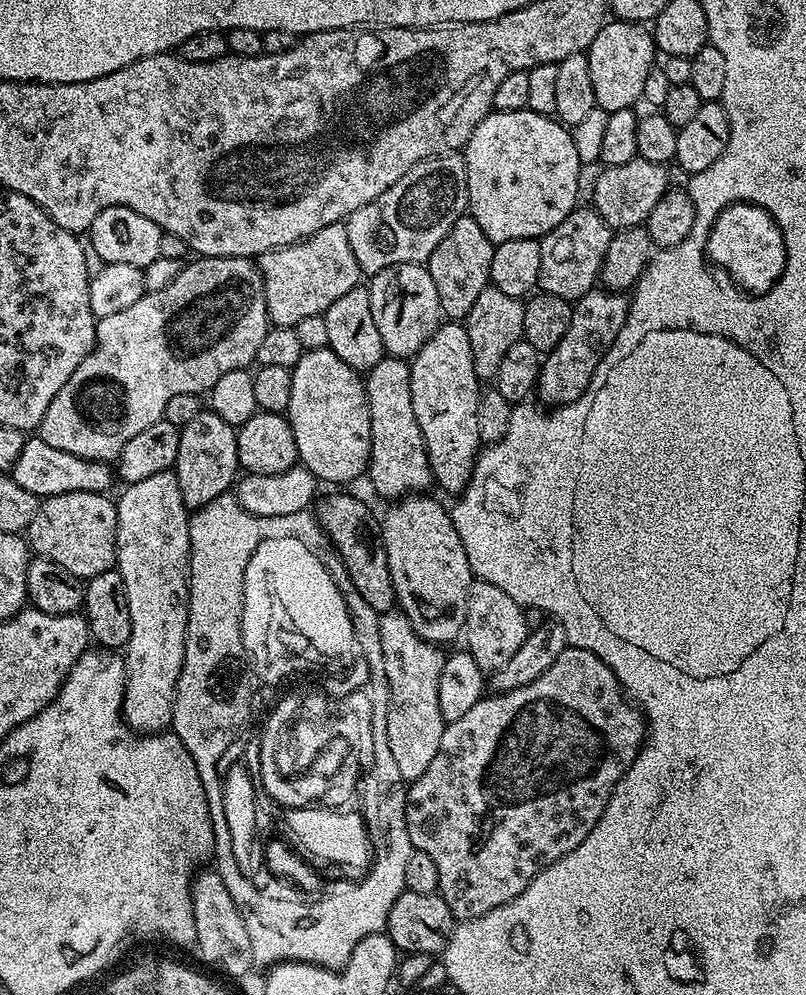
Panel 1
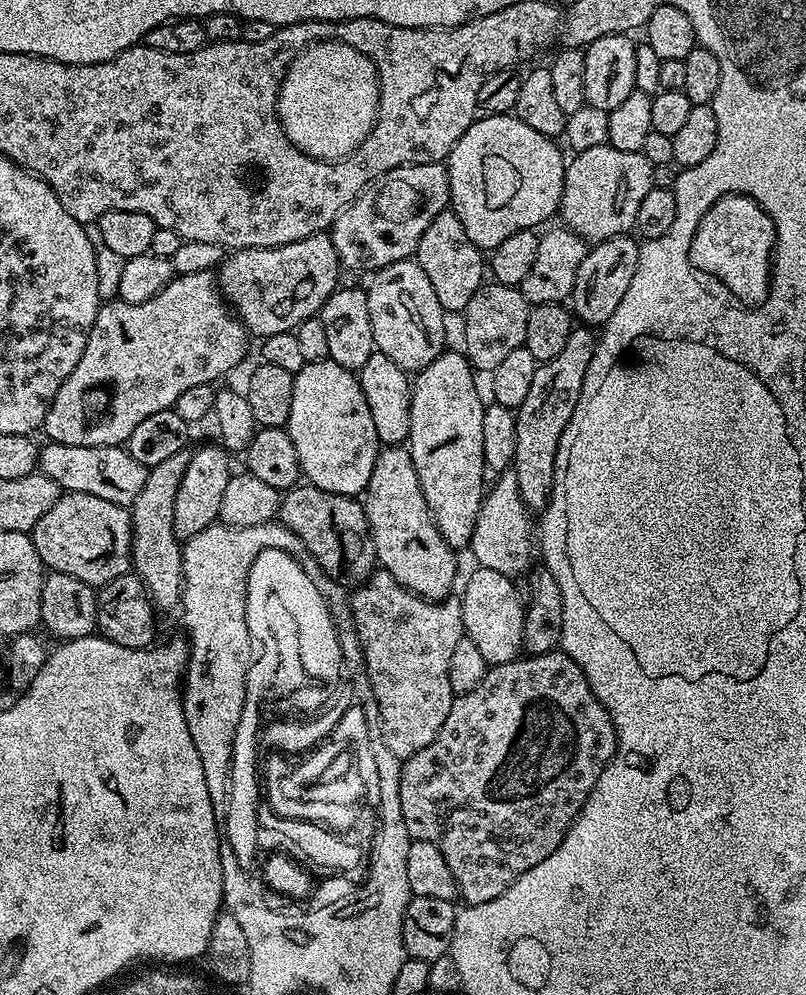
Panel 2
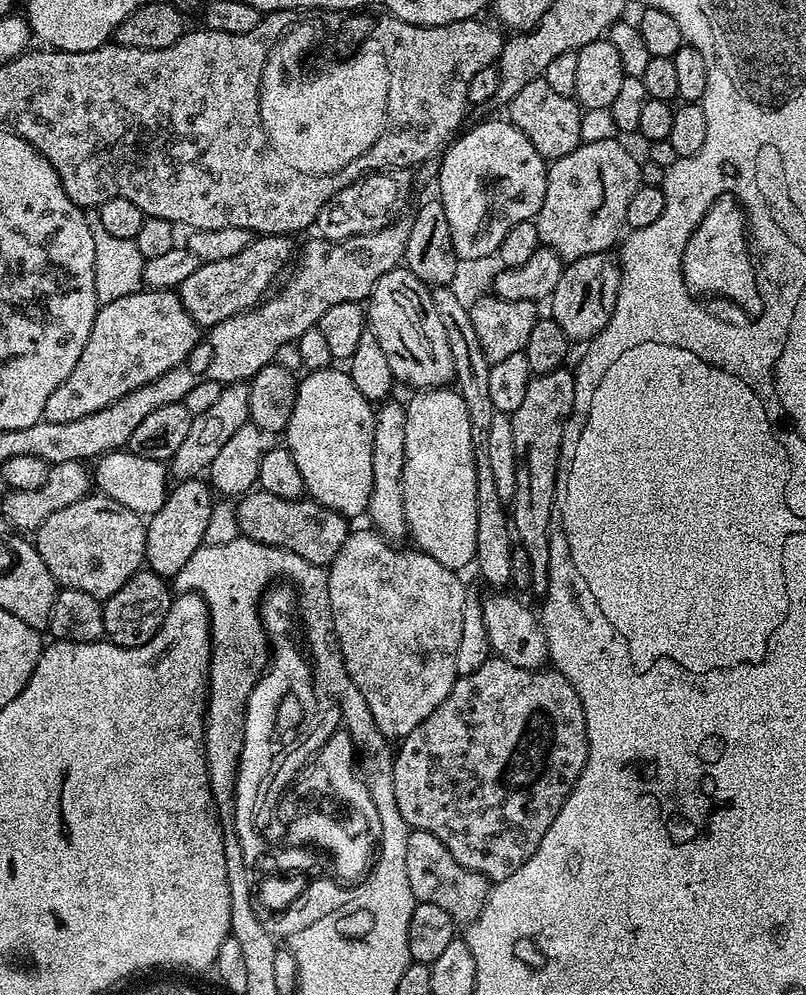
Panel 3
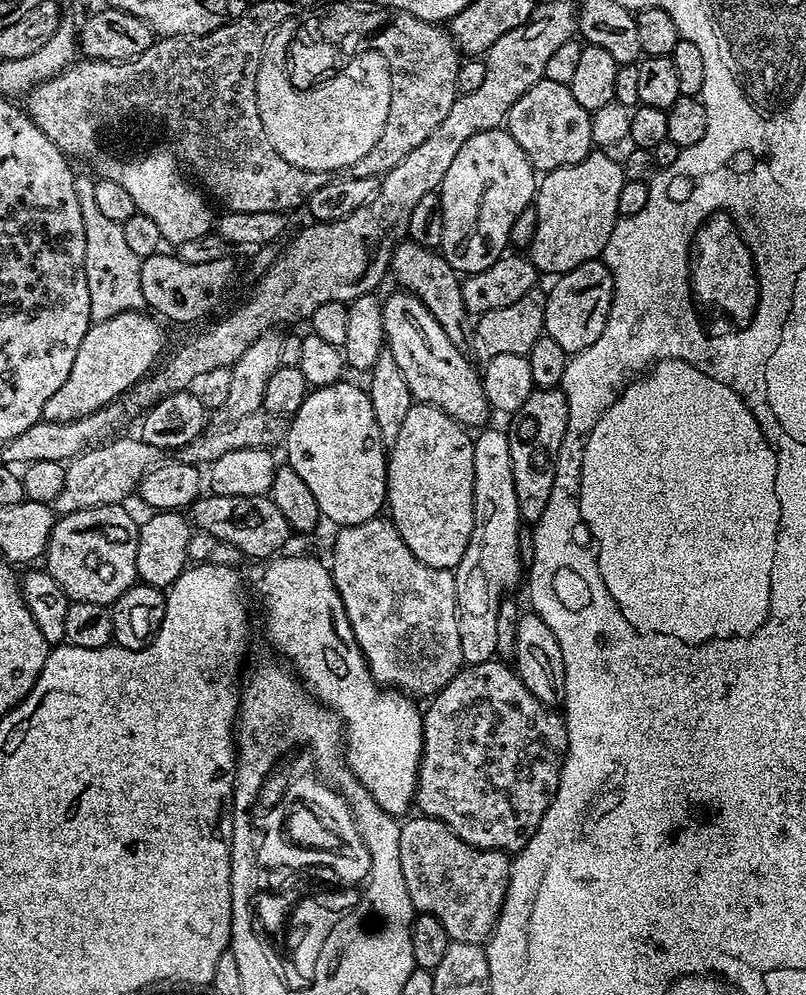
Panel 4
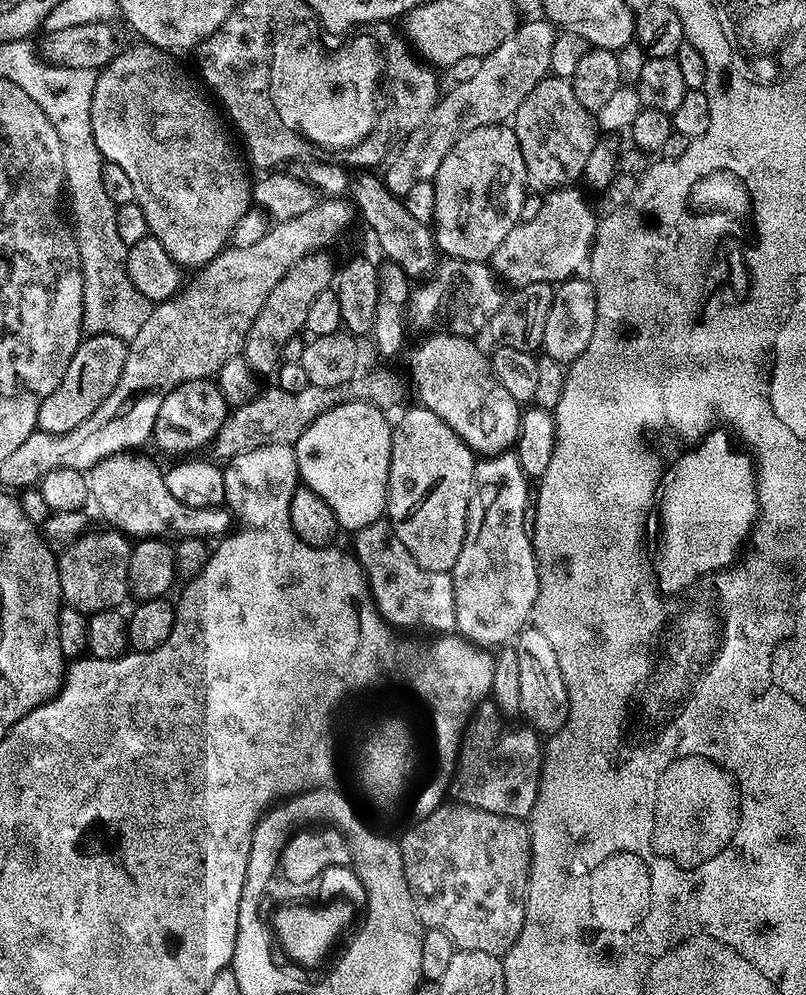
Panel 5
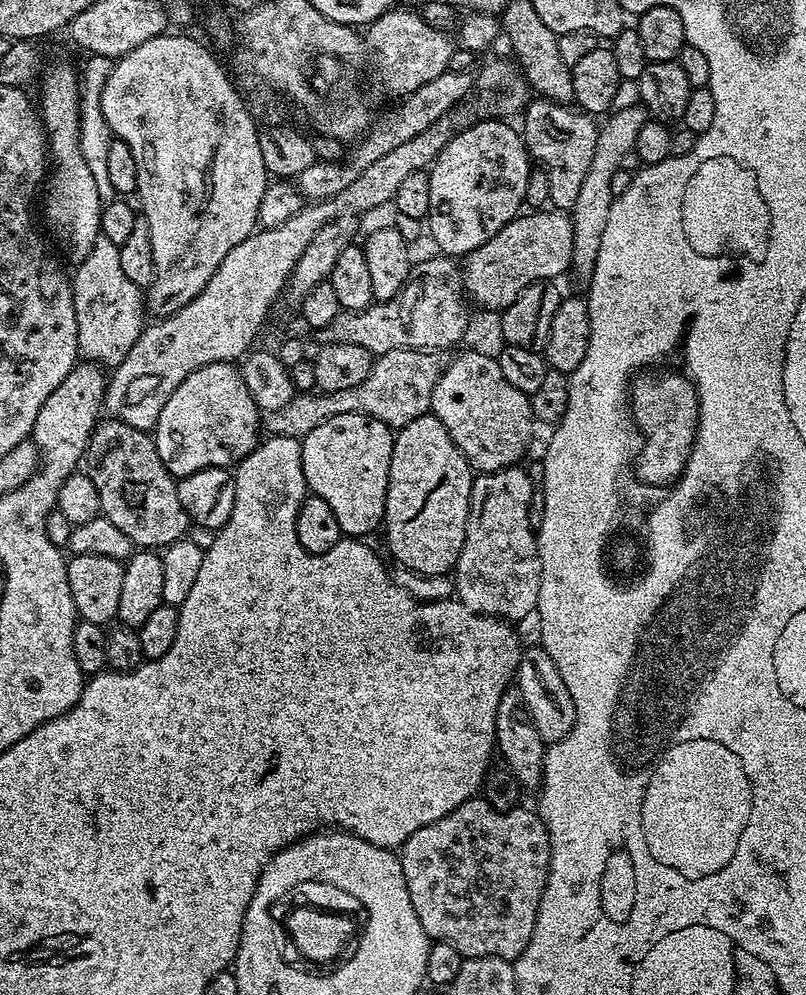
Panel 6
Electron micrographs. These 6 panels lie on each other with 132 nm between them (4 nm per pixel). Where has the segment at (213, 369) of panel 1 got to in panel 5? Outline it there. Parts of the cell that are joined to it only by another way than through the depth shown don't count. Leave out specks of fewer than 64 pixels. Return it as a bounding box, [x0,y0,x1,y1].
[37,335,128,434]

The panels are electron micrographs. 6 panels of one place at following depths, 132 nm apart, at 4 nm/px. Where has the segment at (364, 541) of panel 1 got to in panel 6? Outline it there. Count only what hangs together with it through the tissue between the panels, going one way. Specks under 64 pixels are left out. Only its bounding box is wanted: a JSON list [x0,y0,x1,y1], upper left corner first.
[86,419,190,550]

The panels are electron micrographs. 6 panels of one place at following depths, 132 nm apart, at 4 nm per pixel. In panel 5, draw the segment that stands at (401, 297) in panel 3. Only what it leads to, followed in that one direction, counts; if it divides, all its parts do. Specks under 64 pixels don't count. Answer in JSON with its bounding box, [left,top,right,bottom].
[412,334,522,456]

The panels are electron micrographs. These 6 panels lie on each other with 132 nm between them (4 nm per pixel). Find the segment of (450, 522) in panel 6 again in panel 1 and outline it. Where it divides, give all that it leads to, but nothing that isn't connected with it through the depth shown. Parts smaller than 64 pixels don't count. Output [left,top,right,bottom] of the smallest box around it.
[410,322,482,493]

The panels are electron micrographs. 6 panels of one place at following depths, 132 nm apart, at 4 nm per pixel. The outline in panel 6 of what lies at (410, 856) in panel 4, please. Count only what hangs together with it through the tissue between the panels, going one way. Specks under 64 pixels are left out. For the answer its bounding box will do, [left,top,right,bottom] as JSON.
[398,798,550,962]

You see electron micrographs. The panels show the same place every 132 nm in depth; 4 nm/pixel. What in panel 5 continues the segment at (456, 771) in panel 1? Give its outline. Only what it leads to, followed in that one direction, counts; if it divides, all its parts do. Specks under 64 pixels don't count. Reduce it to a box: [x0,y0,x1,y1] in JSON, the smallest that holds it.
[454,716,544,820]

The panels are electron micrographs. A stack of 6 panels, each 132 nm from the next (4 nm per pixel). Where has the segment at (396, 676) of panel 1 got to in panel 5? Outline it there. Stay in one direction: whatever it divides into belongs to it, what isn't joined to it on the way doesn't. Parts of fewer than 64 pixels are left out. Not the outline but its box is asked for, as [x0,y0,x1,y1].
[354,518,455,634]

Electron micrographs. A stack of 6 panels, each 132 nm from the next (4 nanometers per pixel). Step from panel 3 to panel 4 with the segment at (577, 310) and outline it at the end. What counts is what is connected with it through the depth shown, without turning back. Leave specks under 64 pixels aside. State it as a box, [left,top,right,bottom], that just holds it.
[544,259,612,354]

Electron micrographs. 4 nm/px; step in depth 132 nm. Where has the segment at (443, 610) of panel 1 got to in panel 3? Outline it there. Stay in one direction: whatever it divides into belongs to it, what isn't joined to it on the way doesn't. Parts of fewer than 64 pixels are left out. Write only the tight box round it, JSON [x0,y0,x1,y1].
[367,398,408,542]

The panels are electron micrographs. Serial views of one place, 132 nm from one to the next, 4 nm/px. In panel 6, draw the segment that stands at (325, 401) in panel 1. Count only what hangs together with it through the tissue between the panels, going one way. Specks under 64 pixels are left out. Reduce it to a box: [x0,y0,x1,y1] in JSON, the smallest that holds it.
[302,412,393,538]

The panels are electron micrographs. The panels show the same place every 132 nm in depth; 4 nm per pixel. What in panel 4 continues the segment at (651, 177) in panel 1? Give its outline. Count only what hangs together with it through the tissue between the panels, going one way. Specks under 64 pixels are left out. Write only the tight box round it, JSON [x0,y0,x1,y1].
[526,150,624,278]

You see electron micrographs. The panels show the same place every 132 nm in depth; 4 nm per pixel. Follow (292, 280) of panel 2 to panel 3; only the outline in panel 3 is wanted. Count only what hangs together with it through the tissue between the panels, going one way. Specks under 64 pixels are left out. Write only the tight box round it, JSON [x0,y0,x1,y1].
[178,235,294,330]

